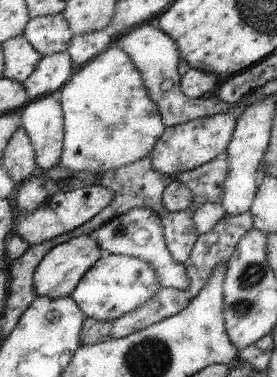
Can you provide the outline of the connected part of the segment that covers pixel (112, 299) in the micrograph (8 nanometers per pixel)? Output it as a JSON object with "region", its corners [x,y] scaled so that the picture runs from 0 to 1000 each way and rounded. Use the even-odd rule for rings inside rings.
{"region":[[[397,674],[383,684],[365,682],[292,737],[271,769],[256,777],[256,790],[271,806],[285,812],[292,828],[310,841],[357,851],[415,849],[437,844],[444,833],[516,812],[567,769],[578,764],[574,743],[560,732],[560,721],[538,711],[531,695],[516,695],[505,684],[466,676]]]}

